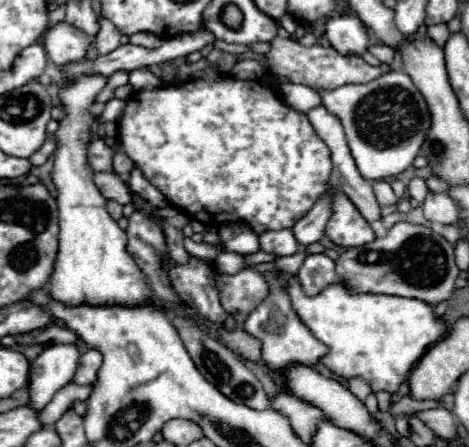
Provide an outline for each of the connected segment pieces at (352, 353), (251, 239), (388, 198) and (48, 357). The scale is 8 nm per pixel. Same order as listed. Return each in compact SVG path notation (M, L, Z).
M289 277L283 289L289 293L299 319L323 345L329 347L329 353L321 359L321 363L339 377L361 377L373 393L397 393L399 385L427 347L447 333L445 323L433 315L433 307L419 299L351 293L343 281L307 297L297 277Z
M229 223L219 229L221 243L225 245L227 251L241 253L241 255L251 255L259 251L259 239L257 233L247 225L247 223Z
M373 181L373 191L375 191L375 197L381 205L395 205L397 203L397 197L387 181Z
M73 343L47 345L31 363L29 405L33 405L35 409L43 409L61 387L73 381L73 375L77 371L77 361L79 361L77 345Z

